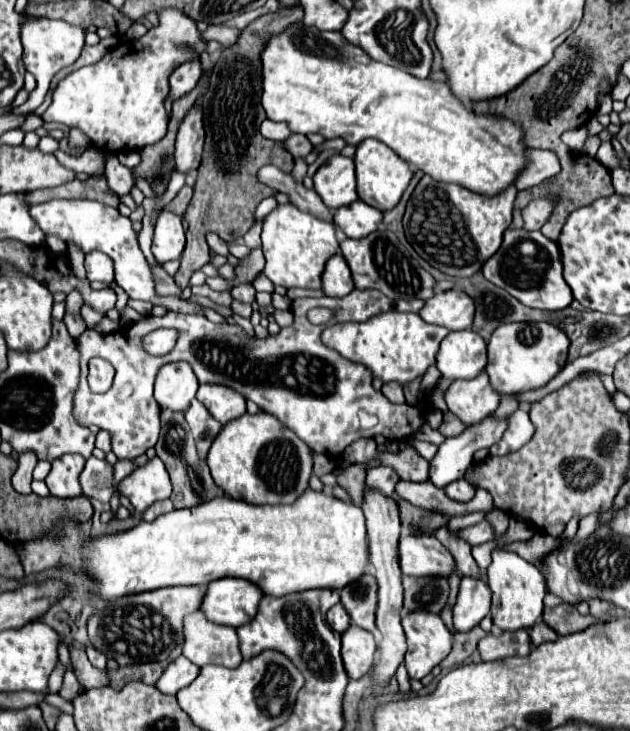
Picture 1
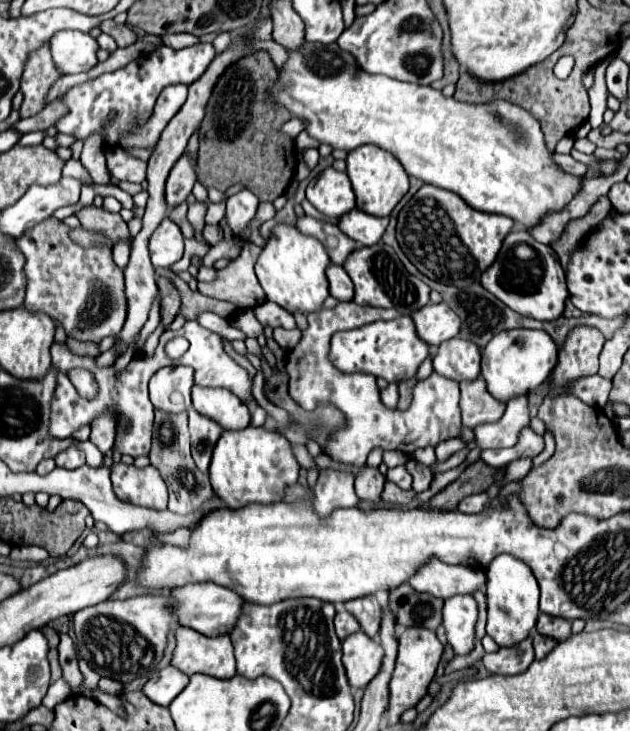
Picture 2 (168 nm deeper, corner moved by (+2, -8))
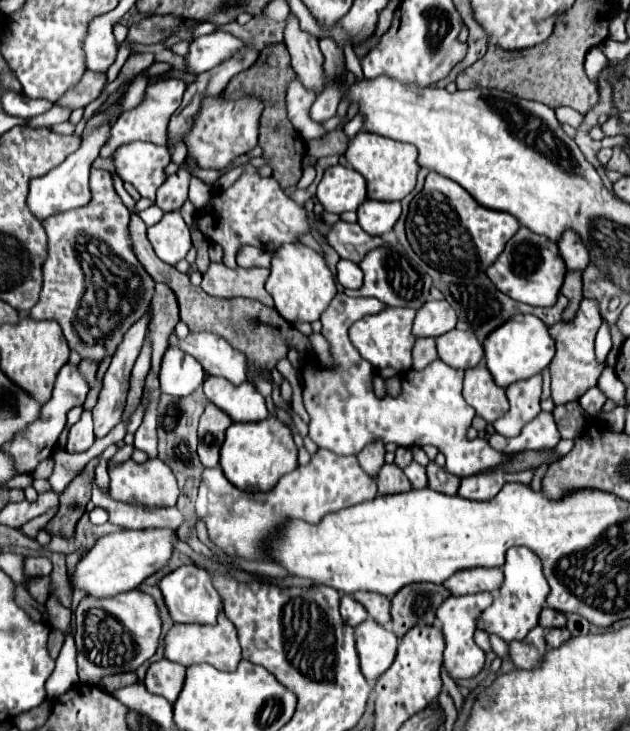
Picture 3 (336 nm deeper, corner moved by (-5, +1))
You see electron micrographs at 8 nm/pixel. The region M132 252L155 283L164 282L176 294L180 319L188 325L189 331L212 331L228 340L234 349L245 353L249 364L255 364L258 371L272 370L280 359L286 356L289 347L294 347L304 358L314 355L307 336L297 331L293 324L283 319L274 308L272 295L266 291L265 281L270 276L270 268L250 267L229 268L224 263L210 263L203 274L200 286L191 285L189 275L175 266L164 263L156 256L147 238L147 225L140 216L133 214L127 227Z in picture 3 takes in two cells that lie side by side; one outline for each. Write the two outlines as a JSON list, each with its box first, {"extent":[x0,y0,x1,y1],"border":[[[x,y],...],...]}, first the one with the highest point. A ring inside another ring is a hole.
[{"extent":[127,214,314,371],"border":[[[133,214],[127,227],[132,252],[155,283],[164,282],[176,294],[180,319],[188,325],[189,331],[212,331],[228,340],[234,349],[245,353],[249,364],[255,364],[258,371],[272,370],[280,359],[286,356],[289,347],[294,347],[304,358],[314,355],[307,336],[297,331],[293,324],[283,319],[276,308],[268,307],[257,300],[247,297],[218,298],[203,291],[202,287],[191,285],[189,275],[182,273],[175,266],[164,263],[156,256],[154,248],[147,238],[147,225],[140,216]]]},{"extent":[203,263,274,308],"border":[[[210,263],[203,274],[203,291],[218,298],[247,297],[274,308],[272,295],[266,291],[265,281],[270,276],[270,268],[250,267],[229,268],[224,263]]]}]

